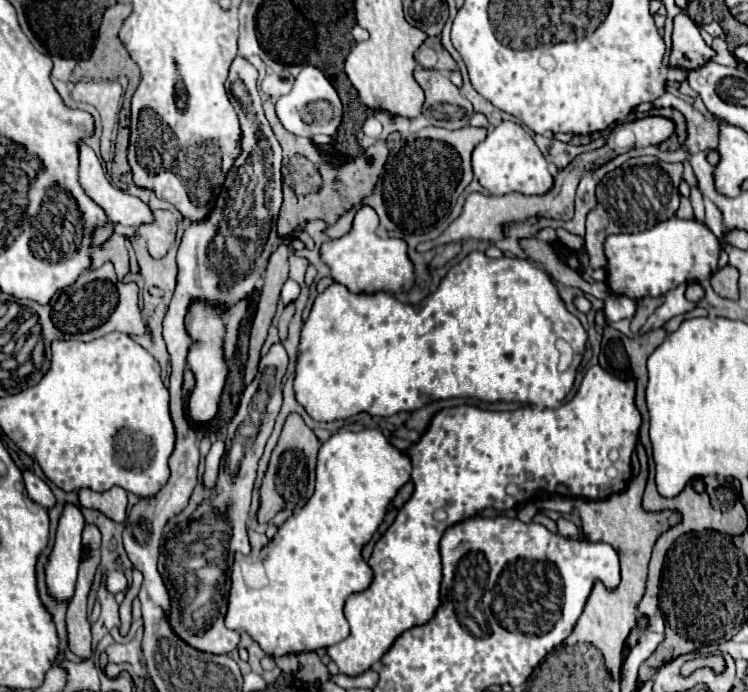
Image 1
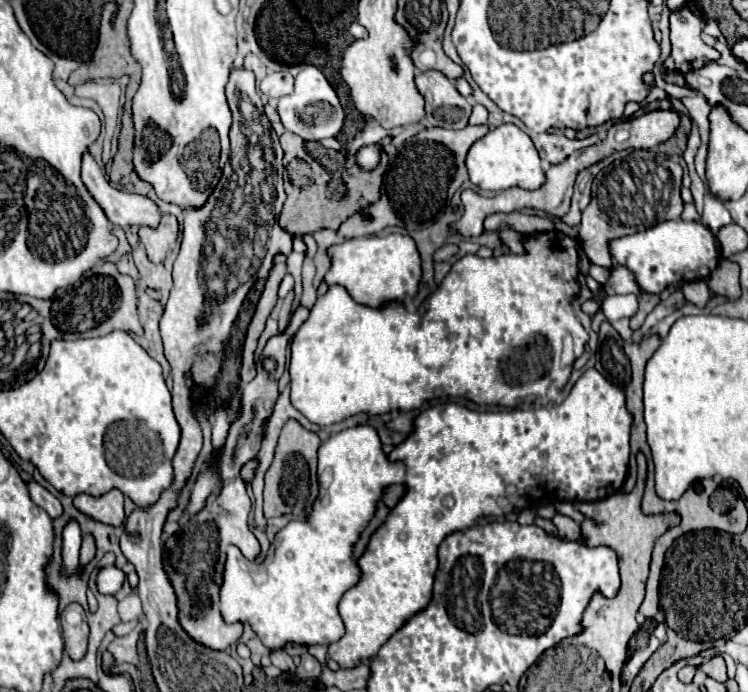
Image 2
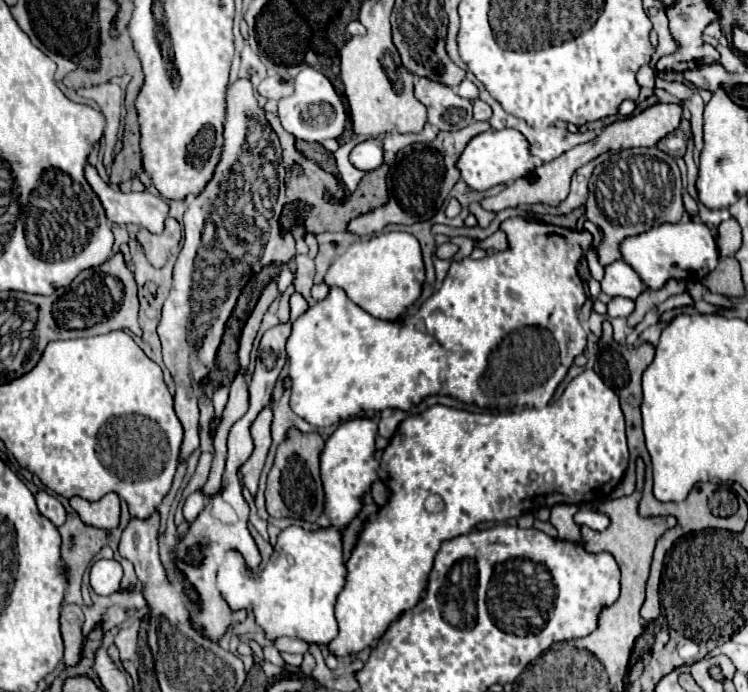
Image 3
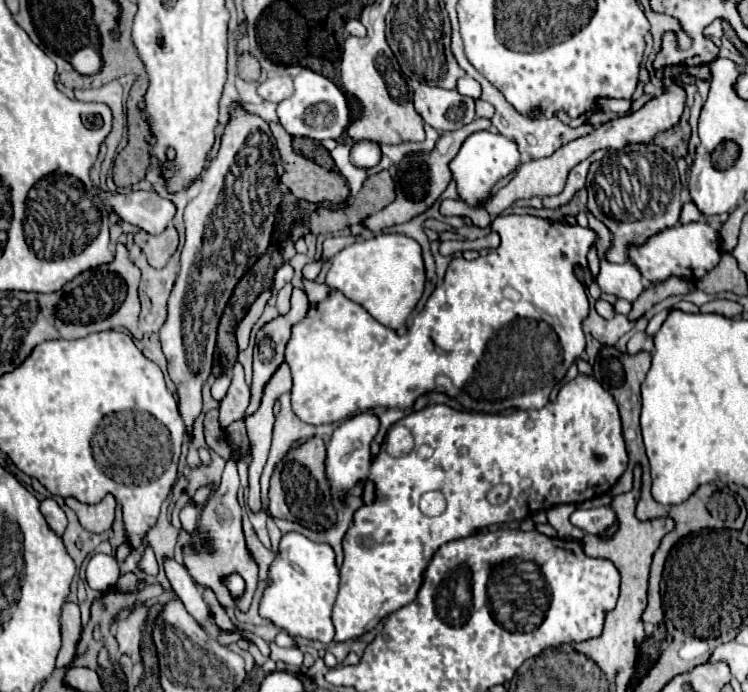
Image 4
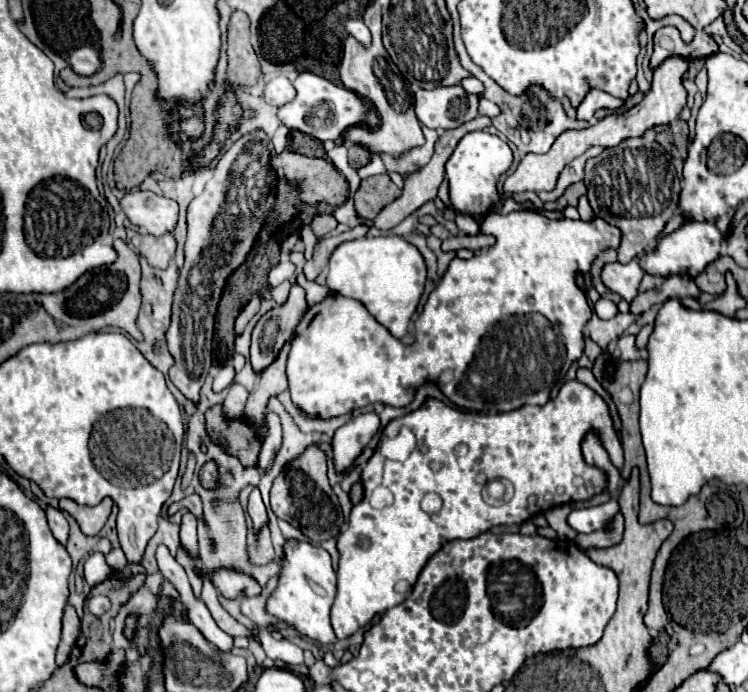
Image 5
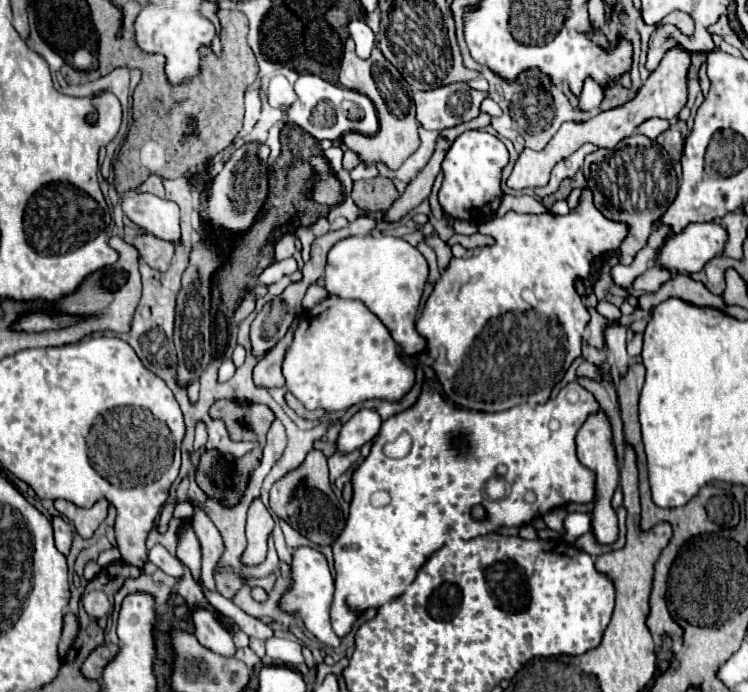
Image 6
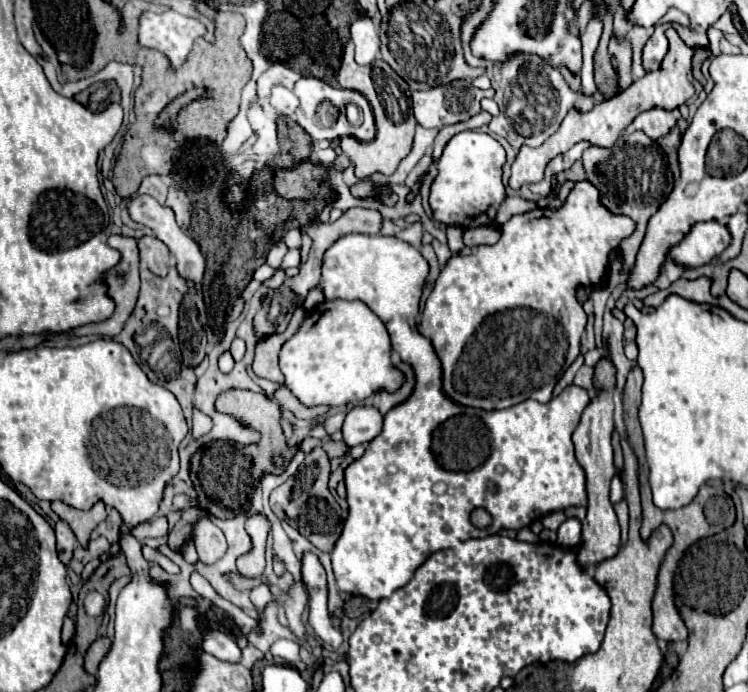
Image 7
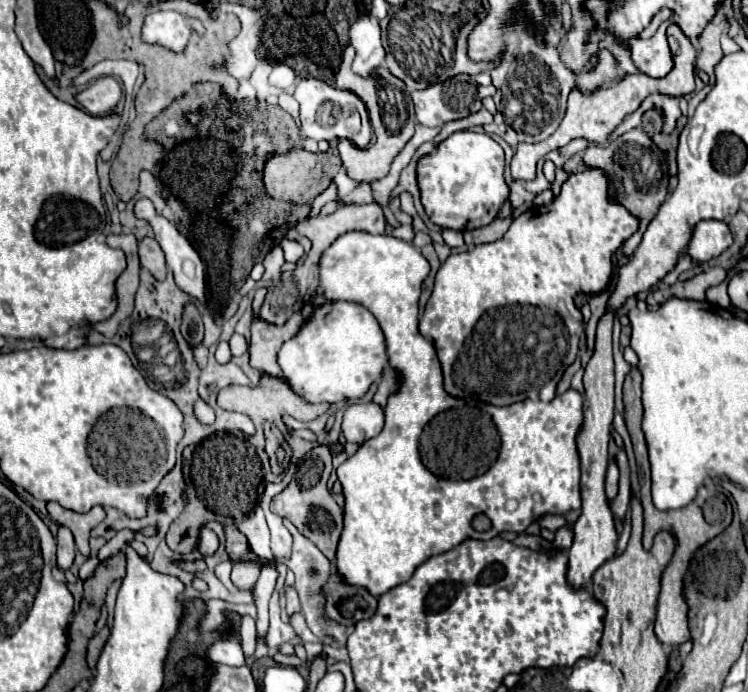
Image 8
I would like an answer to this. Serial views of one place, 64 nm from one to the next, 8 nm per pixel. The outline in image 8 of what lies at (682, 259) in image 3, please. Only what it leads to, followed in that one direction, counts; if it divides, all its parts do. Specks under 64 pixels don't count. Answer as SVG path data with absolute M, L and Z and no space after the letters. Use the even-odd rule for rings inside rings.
M704 220L694 228L692 242L688 244L688 254L692 260L708 262L718 258L726 248L732 246L732 232L726 222L720 220Z

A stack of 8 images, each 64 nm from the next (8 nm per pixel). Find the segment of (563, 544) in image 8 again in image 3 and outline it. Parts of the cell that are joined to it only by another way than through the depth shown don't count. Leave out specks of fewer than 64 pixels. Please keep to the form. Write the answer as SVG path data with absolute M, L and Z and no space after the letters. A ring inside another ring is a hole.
M578 510L574 514L574 520L576 520L578 526L588 526L588 528L592 528L596 532L602 532L610 524L608 516L604 516L602 512L596 512L596 510Z

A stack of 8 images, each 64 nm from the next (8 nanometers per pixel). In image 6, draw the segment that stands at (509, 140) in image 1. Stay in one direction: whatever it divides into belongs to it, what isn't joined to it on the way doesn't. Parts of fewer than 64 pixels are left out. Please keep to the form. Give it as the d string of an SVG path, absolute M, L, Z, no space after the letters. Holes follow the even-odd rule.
M468 130L460 134L442 162L444 182L438 192L438 202L444 216L452 220L466 220L470 224L482 224L484 220L494 218L502 200L500 178L506 164L508 150L496 136L482 130Z

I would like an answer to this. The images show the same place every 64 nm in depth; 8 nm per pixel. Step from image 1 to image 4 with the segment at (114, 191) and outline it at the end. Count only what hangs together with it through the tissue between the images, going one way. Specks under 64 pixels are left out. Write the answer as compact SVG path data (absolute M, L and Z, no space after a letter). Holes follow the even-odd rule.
M102 192L102 196L104 196L106 206L112 208L124 222L134 224L134 226L146 230L148 234L164 232L166 224L170 224L174 214L176 214L174 202L158 196L156 192L130 192L130 194L106 194L106 192Z

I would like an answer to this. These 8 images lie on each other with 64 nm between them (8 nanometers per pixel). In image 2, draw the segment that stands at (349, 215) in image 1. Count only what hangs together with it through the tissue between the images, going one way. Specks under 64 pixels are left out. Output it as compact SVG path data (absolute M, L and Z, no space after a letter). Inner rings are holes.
M466 126L464 130L444 130L444 128L428 128L420 132L414 140L404 142L398 148L396 158L384 174L382 196L376 204L368 206L360 216L350 216L338 230L344 238L356 238L366 234L378 234L386 226L402 226L408 230L416 230L420 226L432 224L442 212L450 208L452 194L460 188L464 180L468 180L464 168L464 156L468 148L488 132L488 126Z

